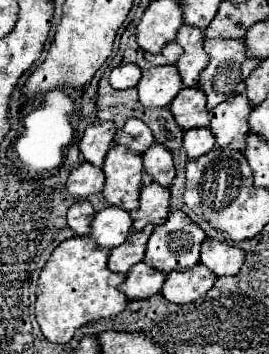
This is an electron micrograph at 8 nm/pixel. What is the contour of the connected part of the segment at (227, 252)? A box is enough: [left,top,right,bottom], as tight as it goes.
[201,238,245,276]

